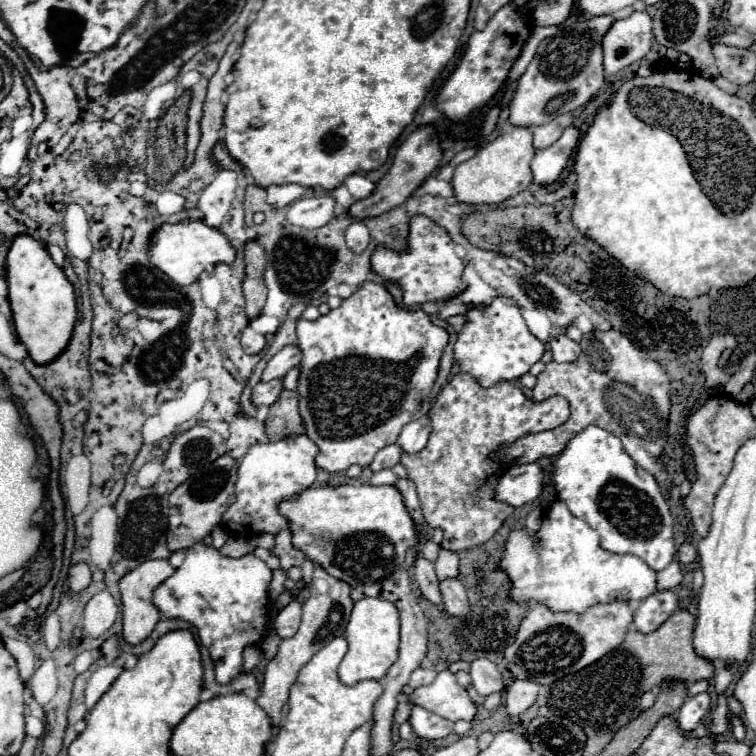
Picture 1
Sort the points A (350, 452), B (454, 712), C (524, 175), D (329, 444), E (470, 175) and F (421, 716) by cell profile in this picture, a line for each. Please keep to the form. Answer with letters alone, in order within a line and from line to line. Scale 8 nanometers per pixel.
A D
B
C E
F

